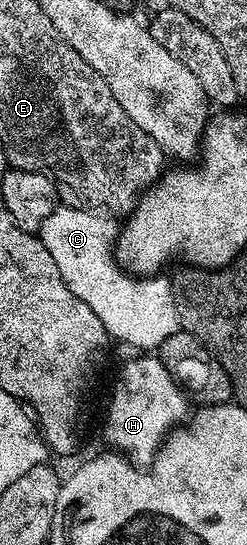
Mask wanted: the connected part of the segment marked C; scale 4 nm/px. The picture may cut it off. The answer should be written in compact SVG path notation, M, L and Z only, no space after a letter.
M59 205L52 212L52 216L48 216L48 220L44 220L40 231L40 237L44 248L48 248L48 256L52 256L52 260L56 260L56 268L60 272L60 276L64 280L64 284L74 294L74 297L84 300L84 304L88 304L88 308L92 308L92 312L96 312L96 316L100 316L100 322L104 324L107 335L111 339L119 338L122 342L127 342L130 346L139 346L139 351L150 352L155 348L161 346L164 340L168 340L168 336L175 334L180 329L178 324L178 305L174 302L174 291L171 283L162 279L162 276L131 276L127 271L123 270L121 266L116 264L114 257L114 243L118 236L119 227L115 225L109 218L101 218L92 212L80 212L71 206Z

